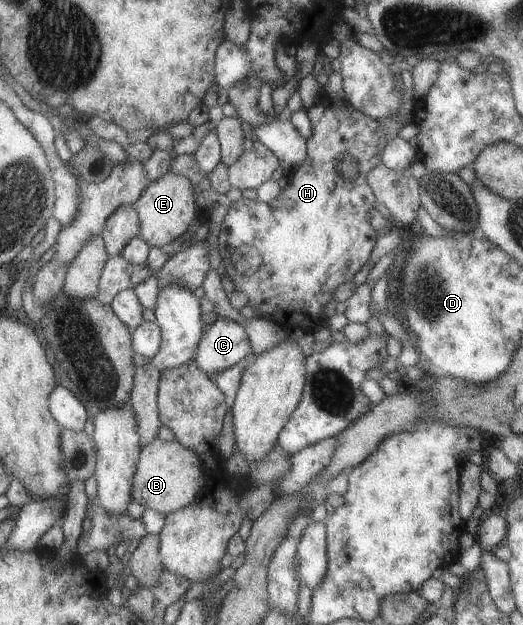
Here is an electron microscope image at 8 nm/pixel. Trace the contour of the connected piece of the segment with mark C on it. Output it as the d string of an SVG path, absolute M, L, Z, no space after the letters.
M218 316L199 342L194 362L210 377L239 363L249 352L247 330L235 320Z

